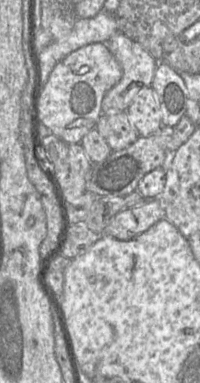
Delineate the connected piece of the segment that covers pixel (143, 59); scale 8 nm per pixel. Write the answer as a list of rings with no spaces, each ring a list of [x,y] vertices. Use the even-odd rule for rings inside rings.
[[[117,31],[106,42],[108,49],[122,68],[120,81],[108,90],[102,100],[102,113],[126,111],[137,93],[144,87],[151,87],[158,60],[154,59],[142,45]]]

